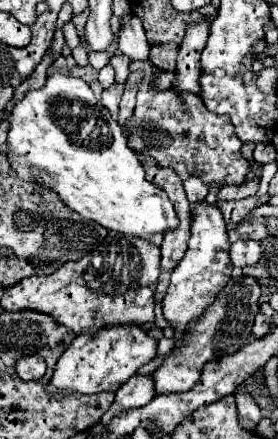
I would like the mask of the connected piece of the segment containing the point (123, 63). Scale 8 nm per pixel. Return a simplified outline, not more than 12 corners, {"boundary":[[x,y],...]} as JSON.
{"boundary":[[123,55],[111,59],[115,81],[125,83],[131,59]]}

